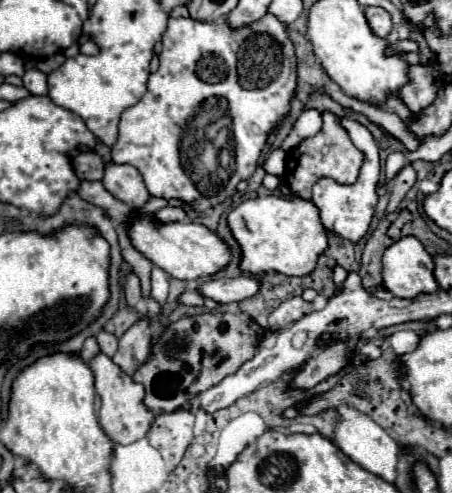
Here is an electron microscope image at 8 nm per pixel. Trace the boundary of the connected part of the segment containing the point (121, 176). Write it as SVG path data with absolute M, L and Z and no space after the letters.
M110 163L110 165L106 165L106 175L104 175L102 183L116 199L120 199L132 207L144 207L144 203L150 199L144 179L136 167Z

